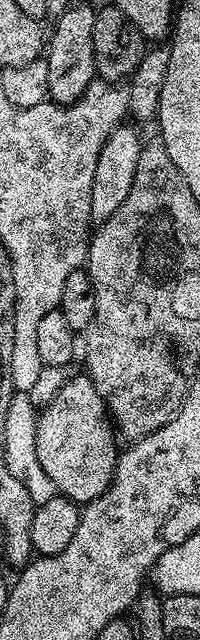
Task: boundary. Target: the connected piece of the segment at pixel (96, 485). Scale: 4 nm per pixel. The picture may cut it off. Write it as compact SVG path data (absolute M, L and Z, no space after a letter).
M71 374L70 380L51 394L50 404L41 408L36 429L36 454L44 472L51 478L55 492L66 496L73 503L85 505L108 489L118 464L120 446L114 440L116 431L106 410L106 402L100 397L100 393L96 393L96 385L90 380L89 374L81 374Z

